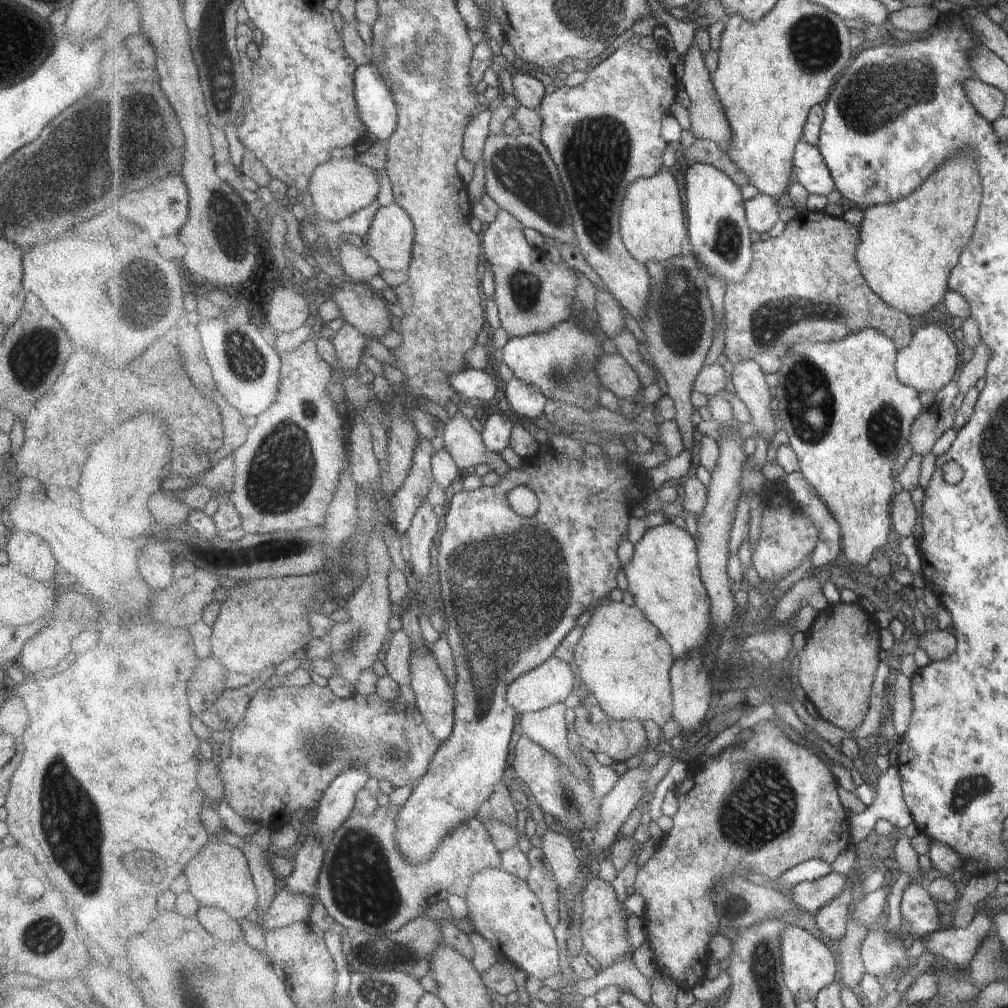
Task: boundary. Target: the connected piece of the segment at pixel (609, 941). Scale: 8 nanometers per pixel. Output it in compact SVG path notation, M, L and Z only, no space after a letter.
M595 878L589 882L584 892L584 915L582 939L586 953L599 964L600 970L607 970L621 962L623 958L631 955L634 949L631 947L627 936L627 909L624 909L617 900L615 888L605 880Z

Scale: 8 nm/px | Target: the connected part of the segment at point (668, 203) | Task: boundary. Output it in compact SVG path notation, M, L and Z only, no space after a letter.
M667 167L650 179L637 179L628 188L620 216L621 234L625 246L637 259L647 265L648 262L667 262L683 255L683 242L687 238L685 210L679 196L679 186Z

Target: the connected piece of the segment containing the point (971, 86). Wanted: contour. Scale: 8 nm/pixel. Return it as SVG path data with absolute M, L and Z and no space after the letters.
M975 77L967 79L963 86L967 100L987 122L992 123L1001 117L1006 99L1000 90Z

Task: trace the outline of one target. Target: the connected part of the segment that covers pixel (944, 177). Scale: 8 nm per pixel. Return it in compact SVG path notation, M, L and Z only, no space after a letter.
M974 153L943 159L944 162L907 197L886 205L869 207L864 212L856 252L860 271L873 292L876 292L889 306L908 315L909 318L917 318L924 312L929 312L931 308L940 306L944 294L948 292L948 274L955 268L973 232L981 192L978 170L972 161L973 157Z

